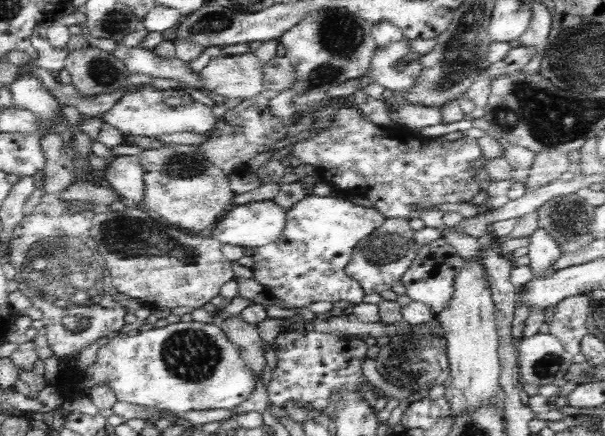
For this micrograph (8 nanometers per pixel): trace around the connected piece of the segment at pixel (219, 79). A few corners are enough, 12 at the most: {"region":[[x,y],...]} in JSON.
{"region":[[253,53],[214,57],[199,71],[204,88],[228,99],[264,91]]}

